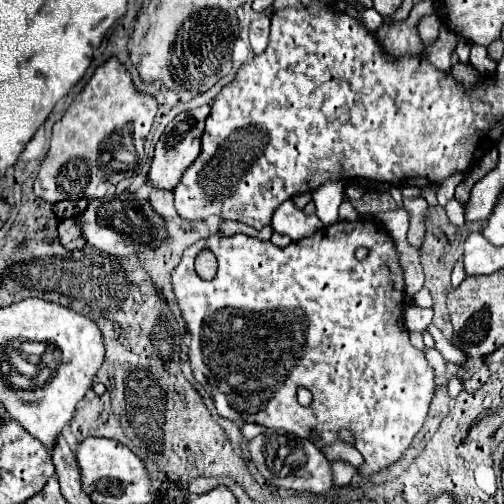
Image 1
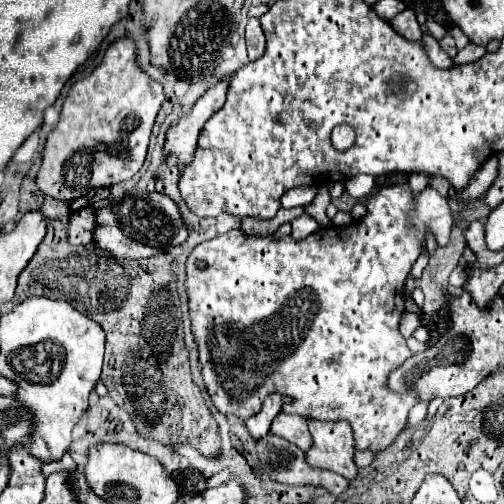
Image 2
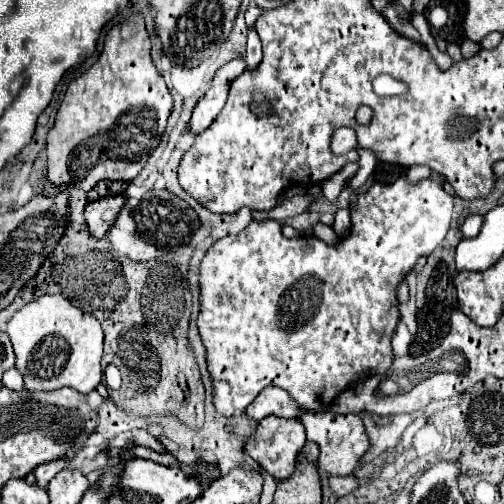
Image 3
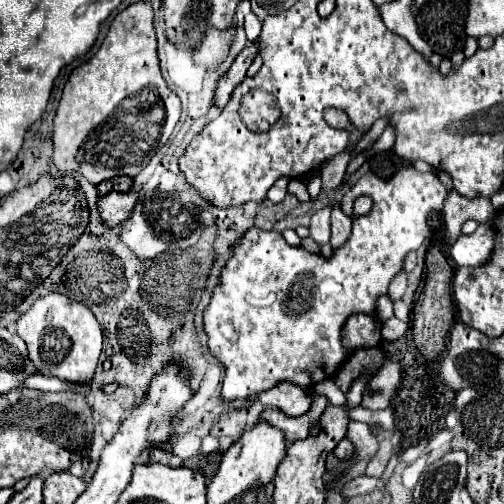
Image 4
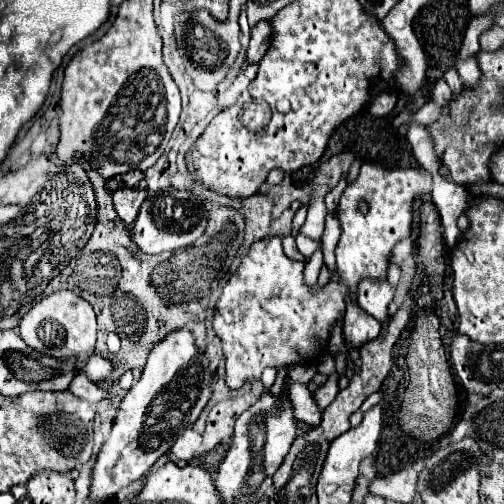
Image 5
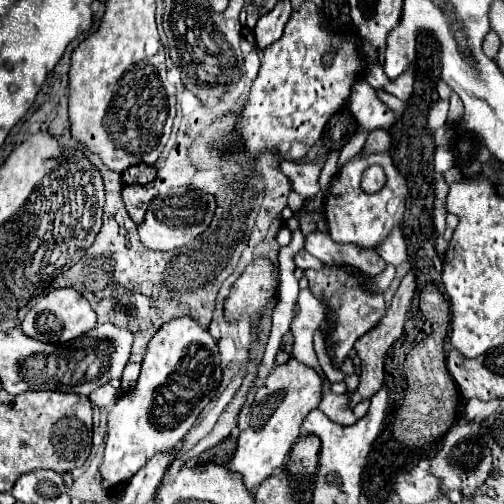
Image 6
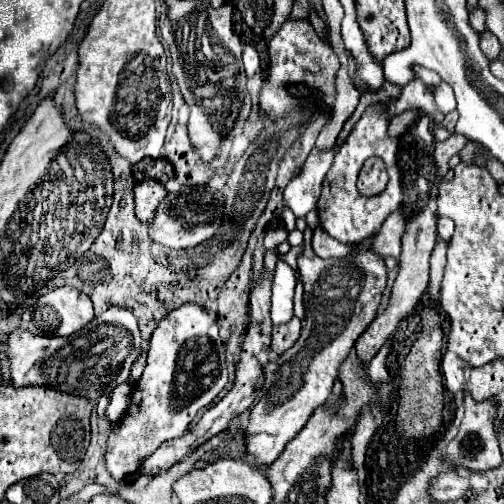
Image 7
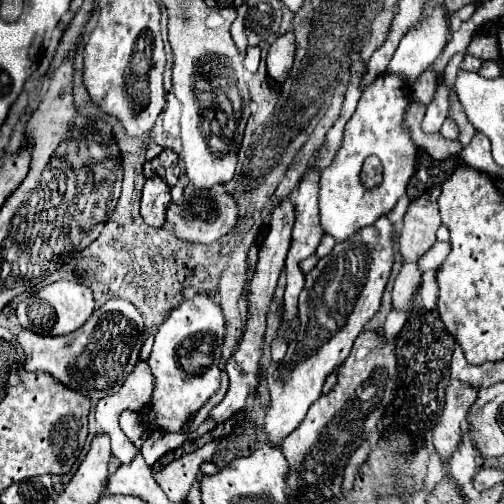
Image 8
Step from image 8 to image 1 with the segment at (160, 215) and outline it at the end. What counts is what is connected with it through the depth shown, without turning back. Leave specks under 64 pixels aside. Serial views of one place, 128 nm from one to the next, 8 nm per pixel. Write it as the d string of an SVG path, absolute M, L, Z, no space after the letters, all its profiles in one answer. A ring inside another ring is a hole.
M76 218L62 220L60 226L58 226L58 232L60 232L62 246L68 248L68 250L80 250L86 244L86 240L82 236L82 230L80 230L80 226L76 222Z

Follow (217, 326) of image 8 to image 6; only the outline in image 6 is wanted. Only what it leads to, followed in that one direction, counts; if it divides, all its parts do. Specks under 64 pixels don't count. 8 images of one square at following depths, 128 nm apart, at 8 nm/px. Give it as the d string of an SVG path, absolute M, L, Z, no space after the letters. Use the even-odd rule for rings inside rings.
M178 316L166 322L150 340L146 356L142 360L142 372L138 384L116 402L108 414L108 436L104 442L104 462L100 464L100 474L110 484L120 484L130 480L156 452L176 446L188 430L194 426L198 414L216 396L222 380L220 350L212 334L202 328L192 316Z

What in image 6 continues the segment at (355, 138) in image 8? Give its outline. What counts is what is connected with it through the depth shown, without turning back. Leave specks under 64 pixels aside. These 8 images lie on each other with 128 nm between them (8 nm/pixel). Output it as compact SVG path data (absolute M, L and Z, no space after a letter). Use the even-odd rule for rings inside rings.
M388 152L356 154L344 166L340 166L340 170L336 172L336 176L332 178L332 184L328 188L328 200L324 200L326 224L328 224L328 232L330 232L332 240L338 244L352 242L352 244L358 244L364 248L376 248L390 234L390 230L402 222L406 196L408 196L406 178L396 170ZM372 164L380 164L384 168L386 186L376 194L364 194L360 188L360 176Z

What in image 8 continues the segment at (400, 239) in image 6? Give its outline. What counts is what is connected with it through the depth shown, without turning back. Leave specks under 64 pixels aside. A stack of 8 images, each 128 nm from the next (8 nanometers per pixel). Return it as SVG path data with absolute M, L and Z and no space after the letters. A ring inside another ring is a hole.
M402 196L402 198L396 202L396 206L392 208L392 212L388 212L388 220L392 220L392 224L400 226L400 224L402 224L402 218L404 218L404 214L406 214L408 204L410 204L410 198L408 198L408 196Z

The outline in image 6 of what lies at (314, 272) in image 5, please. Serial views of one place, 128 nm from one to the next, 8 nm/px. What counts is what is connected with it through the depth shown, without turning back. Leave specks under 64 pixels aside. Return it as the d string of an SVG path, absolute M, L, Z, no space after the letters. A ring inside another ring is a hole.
M308 288L300 292L298 306L300 306L300 312L290 326L290 330L294 334L292 354L294 354L294 358L298 358L304 364L314 368L314 364L318 364L318 358L316 358L316 352L312 348L312 334L322 324L324 308L320 308L318 300L308 292ZM324 388L324 400L320 402L320 410L336 424L350 426L356 422L356 416L348 406L348 394L334 394L330 388Z

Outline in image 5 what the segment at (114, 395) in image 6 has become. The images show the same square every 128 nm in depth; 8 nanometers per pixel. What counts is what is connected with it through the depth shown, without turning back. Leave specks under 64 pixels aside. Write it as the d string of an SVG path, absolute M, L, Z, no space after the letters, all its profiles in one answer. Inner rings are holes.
M78 374L78 376L72 380L70 392L72 392L72 394L78 394L78 396L80 396L82 400L86 400L86 402L100 402L100 400L104 400L104 398L110 396L108 390L104 390L102 386L92 384L84 374Z

